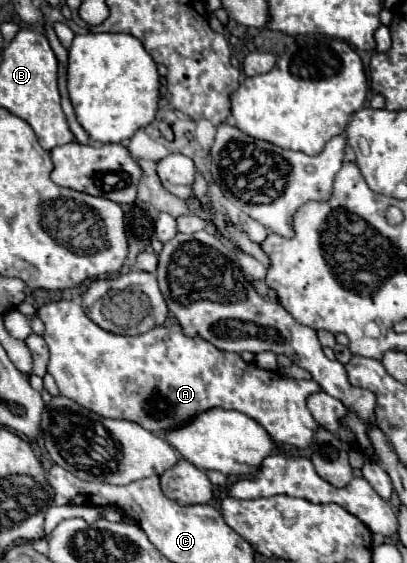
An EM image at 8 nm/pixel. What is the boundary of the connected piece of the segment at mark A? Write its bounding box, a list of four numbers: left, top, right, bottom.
[39,301,321,449]

